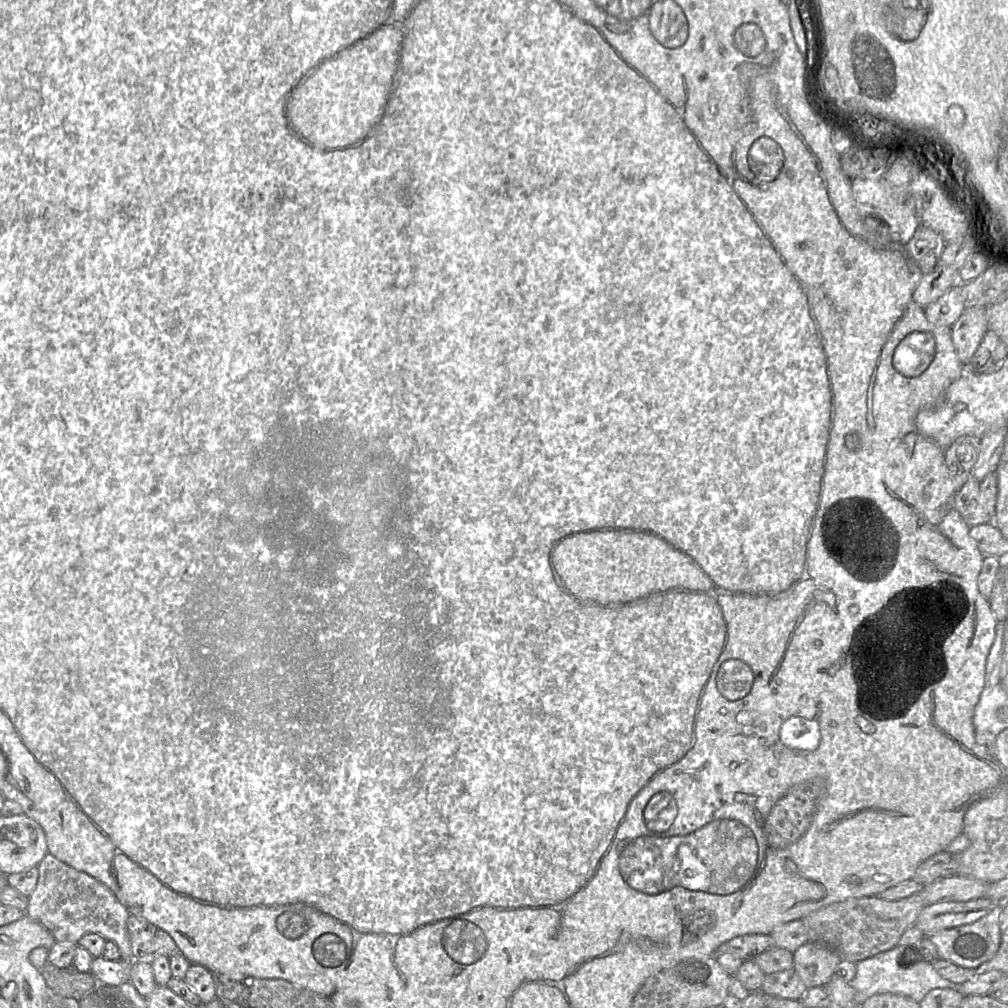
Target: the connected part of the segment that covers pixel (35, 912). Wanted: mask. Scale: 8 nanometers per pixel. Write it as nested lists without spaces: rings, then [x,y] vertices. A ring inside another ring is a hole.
[[[49,853],[37,867],[39,869],[38,882],[35,890],[28,897],[27,916],[48,929],[55,942],[78,944],[80,938],[85,934],[99,934],[106,941],[113,941],[118,946],[120,960],[133,962],[126,927],[130,913],[104,884]]]

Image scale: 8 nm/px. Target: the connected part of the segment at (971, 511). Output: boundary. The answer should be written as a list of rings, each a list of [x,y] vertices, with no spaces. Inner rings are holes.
[[[970,476],[963,486],[957,490],[955,506],[963,520],[970,527],[991,523],[994,514],[989,514],[980,503],[980,482]]]

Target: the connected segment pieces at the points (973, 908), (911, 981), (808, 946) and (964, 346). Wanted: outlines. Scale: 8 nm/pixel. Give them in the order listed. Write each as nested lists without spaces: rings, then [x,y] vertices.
[[[976,900],[940,902],[926,905],[919,914],[915,926],[925,936],[929,936],[943,929],[974,923],[990,911],[982,908],[982,905],[976,905]]]
[[[897,945],[890,950],[880,952],[855,963],[856,975],[850,984],[861,997],[861,1001],[875,994],[895,993],[920,1003],[926,994],[935,988],[952,988],[958,991],[960,984],[955,984],[940,976],[933,967],[932,962],[915,957],[913,954],[910,954],[909,950],[905,954],[907,962],[903,960],[905,959],[904,953],[907,948],[910,947]]]
[[[807,942],[793,954],[794,967],[807,988],[824,986],[837,973],[841,961],[839,954],[831,947]]]
[[[968,306],[951,327],[952,341],[960,363],[970,364],[988,330],[986,307]]]

